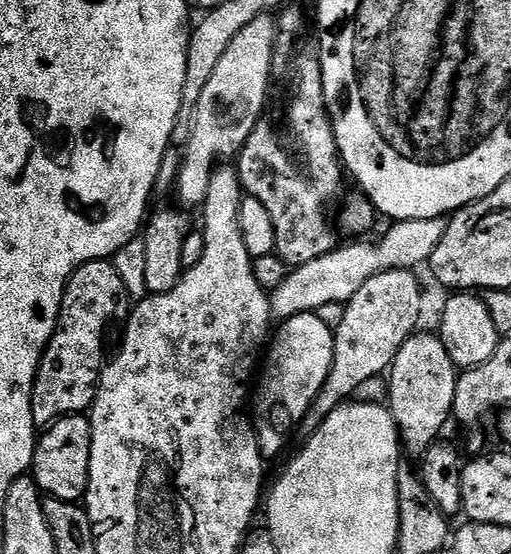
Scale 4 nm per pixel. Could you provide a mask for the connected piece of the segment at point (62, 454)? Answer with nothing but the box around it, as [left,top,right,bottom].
[33,414,91,502]

